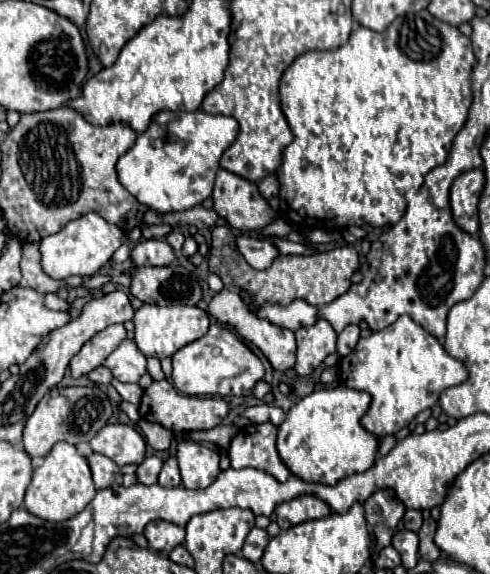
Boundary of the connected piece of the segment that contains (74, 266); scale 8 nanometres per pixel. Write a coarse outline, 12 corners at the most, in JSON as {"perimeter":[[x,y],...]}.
{"perimeter":[[99,214],[41,240],[53,280],[93,276],[127,236]]}

